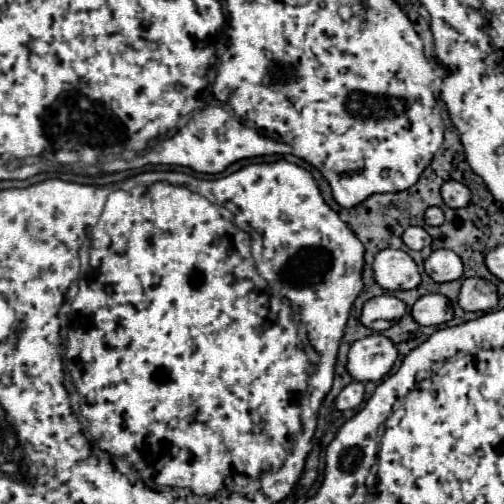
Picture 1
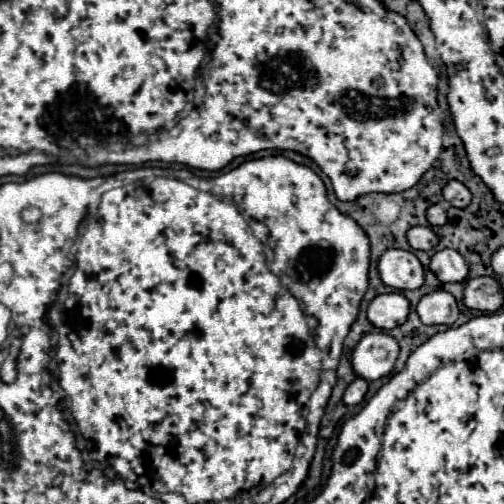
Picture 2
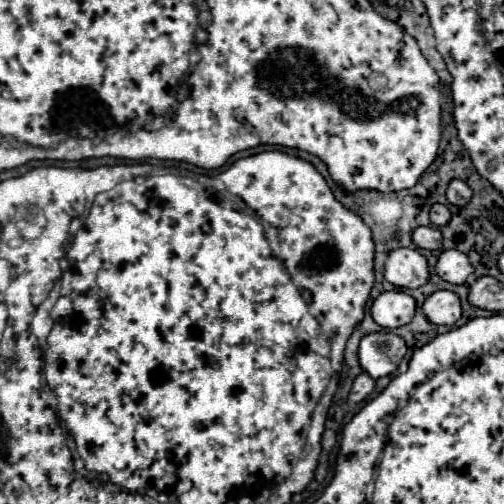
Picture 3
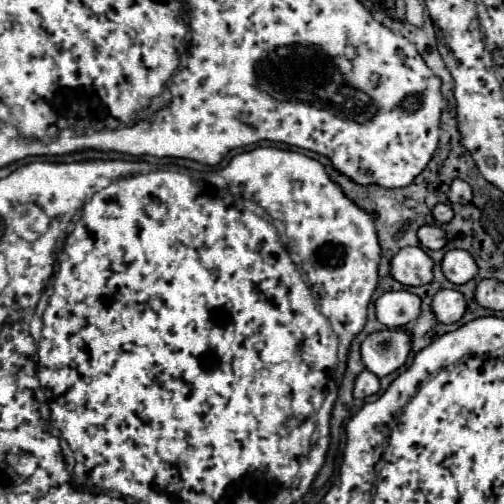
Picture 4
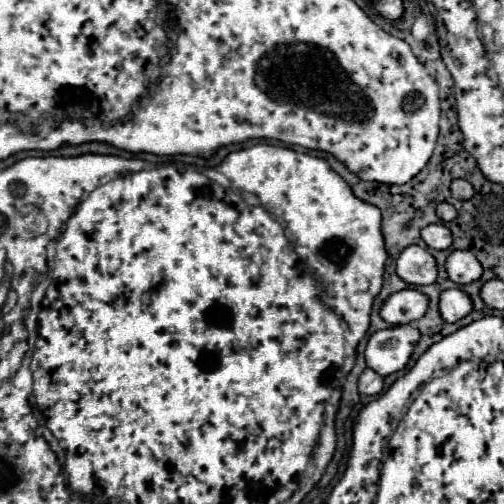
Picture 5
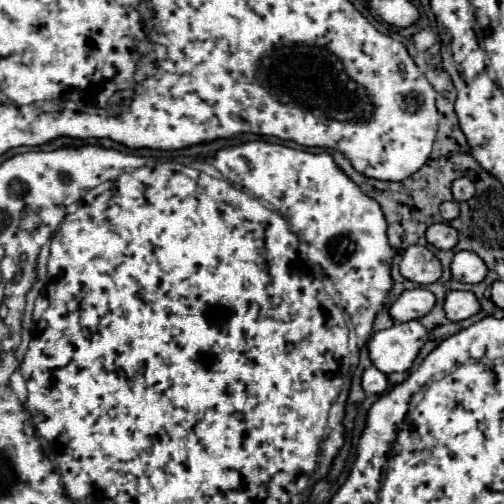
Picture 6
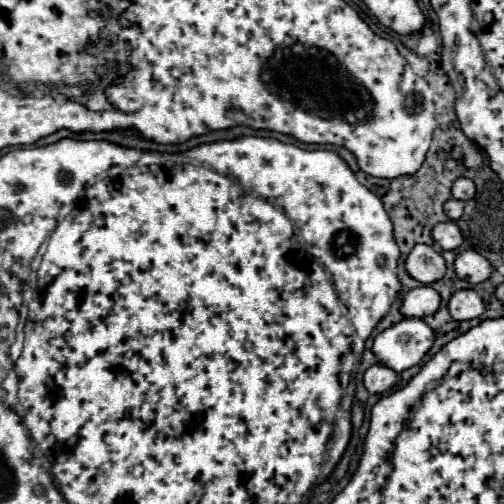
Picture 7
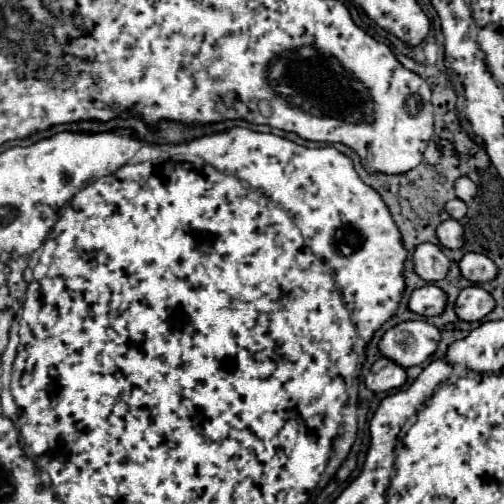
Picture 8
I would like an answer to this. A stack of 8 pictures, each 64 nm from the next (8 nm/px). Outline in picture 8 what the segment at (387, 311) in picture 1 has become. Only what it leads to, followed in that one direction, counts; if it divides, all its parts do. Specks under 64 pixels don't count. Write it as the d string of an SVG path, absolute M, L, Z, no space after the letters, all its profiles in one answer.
M428 284L428 286L416 288L410 294L408 310L418 316L436 316L444 310L444 304L446 304L446 294L440 288Z

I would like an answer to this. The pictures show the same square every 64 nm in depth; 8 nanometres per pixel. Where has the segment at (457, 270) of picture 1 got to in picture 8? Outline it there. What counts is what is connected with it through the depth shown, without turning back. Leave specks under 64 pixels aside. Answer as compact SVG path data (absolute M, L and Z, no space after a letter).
M468 252L462 256L462 260L458 262L458 268L460 268L460 274L470 280L470 282L476 282L476 284L482 284L482 282L490 282L494 280L494 276L498 274L498 268L496 264L486 258L484 254L476 254L476 252Z

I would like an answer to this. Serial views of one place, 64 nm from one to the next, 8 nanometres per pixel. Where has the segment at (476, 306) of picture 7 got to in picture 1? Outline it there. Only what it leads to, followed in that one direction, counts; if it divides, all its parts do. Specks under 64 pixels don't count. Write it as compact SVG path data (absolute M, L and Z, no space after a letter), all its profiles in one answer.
M424 294L412 306L412 318L420 326L438 326L438 324L452 320L452 316L454 312L448 304L448 298L440 294Z

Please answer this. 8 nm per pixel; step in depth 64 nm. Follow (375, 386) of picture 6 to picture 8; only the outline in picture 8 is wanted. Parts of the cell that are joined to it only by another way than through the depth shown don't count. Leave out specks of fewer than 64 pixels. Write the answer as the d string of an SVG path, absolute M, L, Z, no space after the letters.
M382 356L372 364L366 376L366 386L372 392L388 392L388 390L400 388L404 382L406 382L406 370Z

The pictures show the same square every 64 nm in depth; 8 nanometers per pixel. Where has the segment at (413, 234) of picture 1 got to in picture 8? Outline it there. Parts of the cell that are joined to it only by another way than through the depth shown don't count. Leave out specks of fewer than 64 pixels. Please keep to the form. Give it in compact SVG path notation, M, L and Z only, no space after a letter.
M446 220L446 222L442 222L438 228L436 228L436 236L438 236L438 240L440 240L440 244L444 246L444 248L462 248L462 244L464 244L464 240L462 240L462 236L464 236L464 230L462 230L462 226L460 226L460 222L458 220Z

